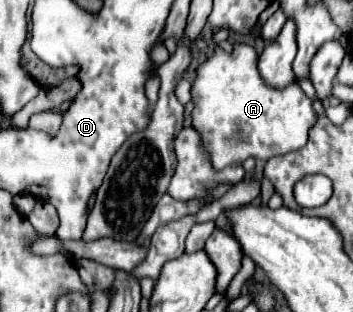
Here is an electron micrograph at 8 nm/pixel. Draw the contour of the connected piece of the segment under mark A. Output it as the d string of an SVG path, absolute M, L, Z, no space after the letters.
M249 43L233 45L233 51L227 53L221 47L215 47L213 55L207 57L199 67L191 87L193 95L193 129L201 137L201 145L205 147L205 155L209 157L213 169L221 171L229 165L241 165L245 159L263 159L269 161L271 157L285 155L291 151L301 149L307 143L307 133L317 121L317 115L311 107L309 97L303 93L297 81L289 83L287 87L269 87L259 69L259 53Z

